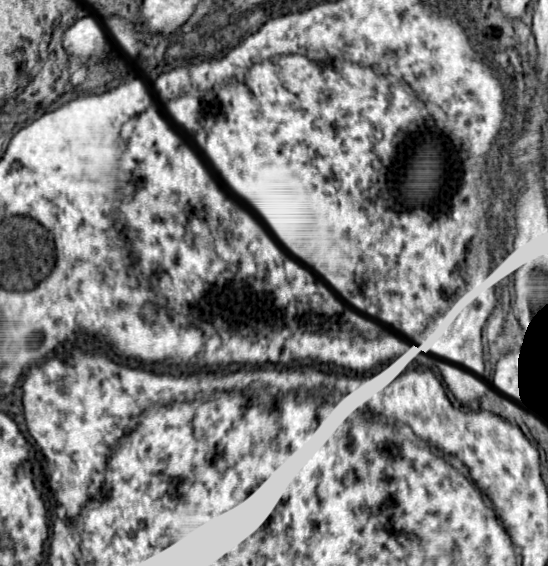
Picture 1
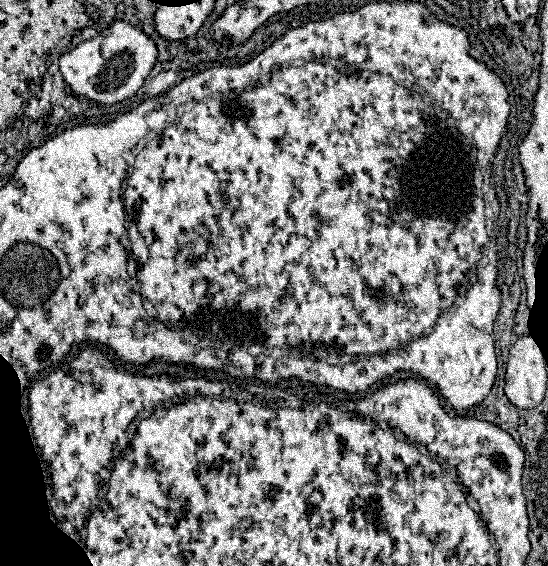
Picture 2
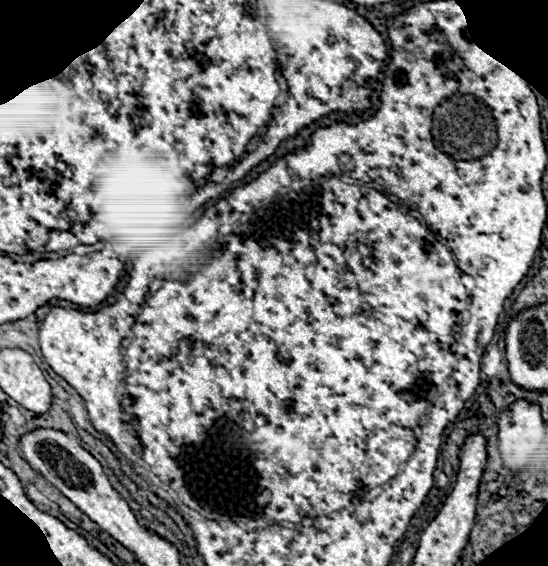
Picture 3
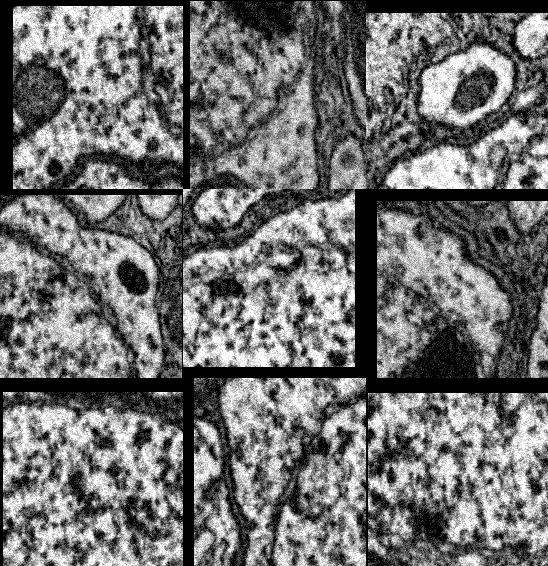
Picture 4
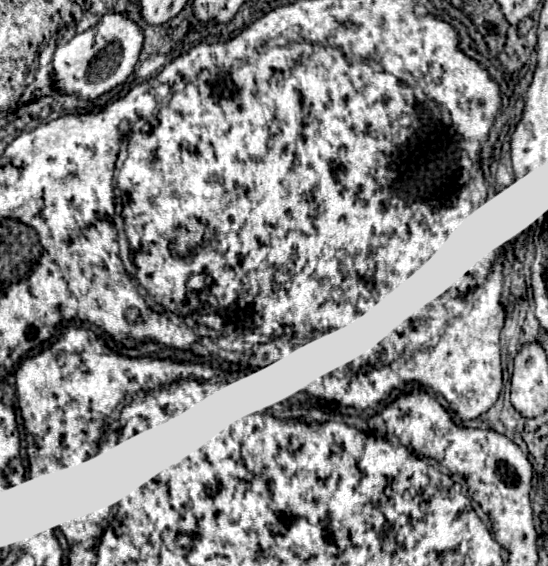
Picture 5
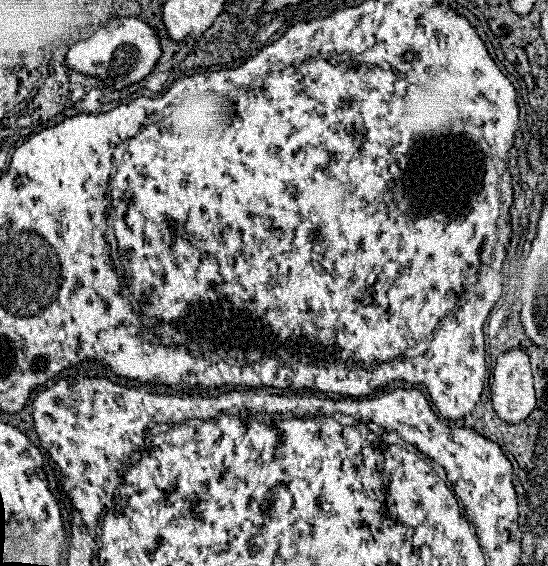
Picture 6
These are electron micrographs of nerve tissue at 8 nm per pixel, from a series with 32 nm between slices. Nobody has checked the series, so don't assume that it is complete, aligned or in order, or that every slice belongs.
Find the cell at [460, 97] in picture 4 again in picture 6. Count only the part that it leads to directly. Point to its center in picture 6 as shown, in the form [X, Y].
[121, 53]

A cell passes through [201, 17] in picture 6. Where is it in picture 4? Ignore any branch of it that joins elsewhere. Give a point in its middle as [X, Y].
[539, 33]

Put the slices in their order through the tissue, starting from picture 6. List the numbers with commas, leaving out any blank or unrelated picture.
6, 1, 3, 2, 5, 4

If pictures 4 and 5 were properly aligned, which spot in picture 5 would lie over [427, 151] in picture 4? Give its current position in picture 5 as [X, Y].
[52, 123]

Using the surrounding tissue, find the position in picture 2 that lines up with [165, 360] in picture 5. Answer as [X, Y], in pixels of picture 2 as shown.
[172, 372]

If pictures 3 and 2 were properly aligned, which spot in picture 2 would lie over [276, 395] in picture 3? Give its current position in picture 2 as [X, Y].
[347, 198]

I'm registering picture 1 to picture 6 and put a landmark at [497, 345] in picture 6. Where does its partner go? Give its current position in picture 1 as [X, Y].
[498, 351]

